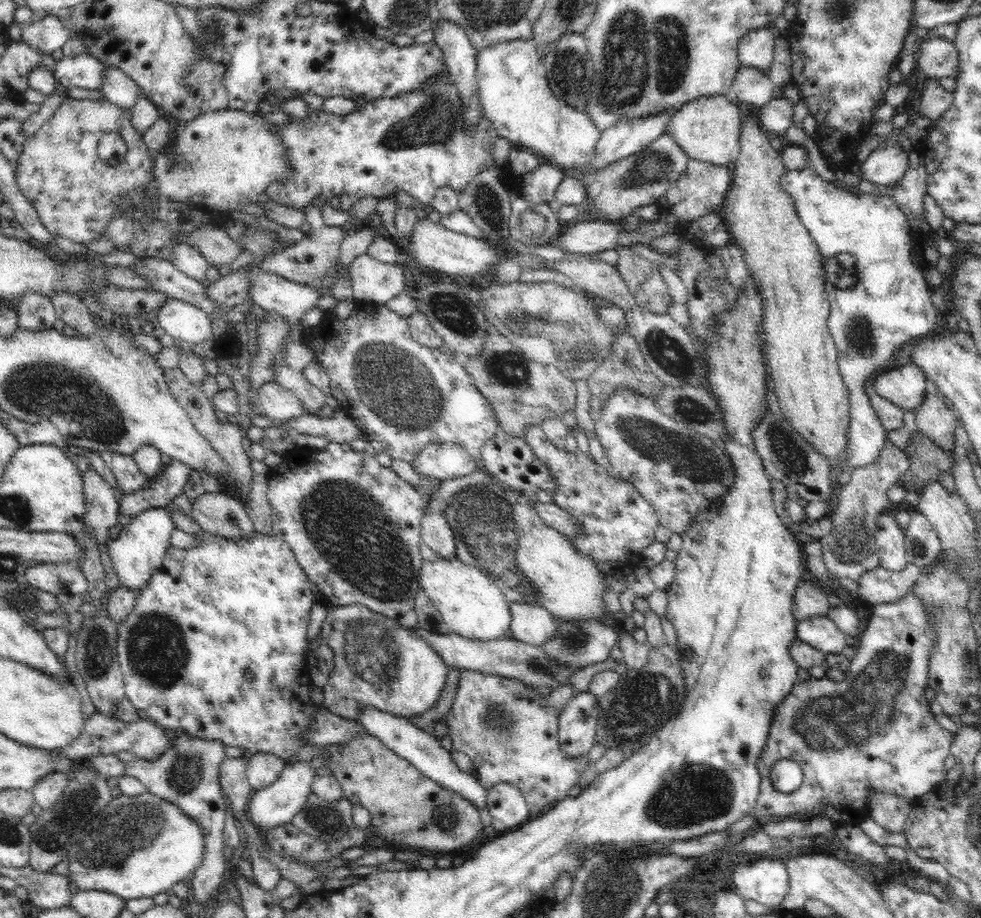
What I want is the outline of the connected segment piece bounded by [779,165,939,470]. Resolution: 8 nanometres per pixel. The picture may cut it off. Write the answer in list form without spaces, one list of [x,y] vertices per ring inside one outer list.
[[[806,165],[803,169],[786,169],[780,177],[782,190],[789,194],[794,210],[800,222],[806,227],[809,235],[815,240],[818,249],[825,258],[832,258],[842,252],[850,253],[856,258],[856,277],[854,286],[828,290],[830,305],[827,318],[827,327],[837,348],[837,363],[839,373],[849,394],[850,424],[848,432],[847,467],[849,470],[868,466],[876,462],[887,438],[884,429],[870,398],[866,393],[868,380],[872,381],[878,372],[886,368],[886,364],[893,360],[894,352],[901,350],[905,342],[921,339],[928,332],[934,330],[939,311],[932,303],[932,288],[924,279],[922,272],[928,269],[928,262],[924,254],[928,251],[922,245],[921,239],[926,235],[913,230],[906,215],[899,209],[891,196],[878,196],[869,193],[854,195],[840,189],[832,181],[826,181],[816,173],[812,166]]]

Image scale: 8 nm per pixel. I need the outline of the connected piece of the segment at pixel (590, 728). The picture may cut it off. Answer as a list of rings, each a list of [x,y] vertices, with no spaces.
[[[588,691],[573,696],[558,717],[558,739],[563,755],[587,756],[596,742],[599,724],[599,699]]]

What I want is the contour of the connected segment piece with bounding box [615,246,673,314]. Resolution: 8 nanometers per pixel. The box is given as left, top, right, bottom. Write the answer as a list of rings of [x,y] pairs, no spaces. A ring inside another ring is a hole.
[[[628,246],[615,249],[620,256],[616,266],[636,302],[644,310],[666,314],[673,299],[660,275],[658,264],[637,256]]]

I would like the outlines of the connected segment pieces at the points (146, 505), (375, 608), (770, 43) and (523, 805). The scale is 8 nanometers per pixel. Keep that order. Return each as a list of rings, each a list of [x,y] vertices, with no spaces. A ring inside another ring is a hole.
[[[173,460],[163,466],[156,477],[144,489],[133,494],[125,494],[118,501],[119,513],[123,516],[136,516],[143,511],[158,510],[166,506],[180,494],[193,470],[188,464]]]
[[[330,442],[323,449],[313,447],[311,449],[312,476],[308,476],[304,470],[298,472],[296,468],[292,468],[288,460],[284,460],[284,464],[280,464],[276,468],[270,468],[270,470],[274,470],[272,474],[269,474],[267,491],[270,507],[272,508],[272,535],[282,539],[282,541],[286,542],[286,545],[290,546],[298,564],[304,569],[310,582],[317,585],[319,591],[322,593],[322,597],[328,604],[334,607],[362,605],[362,607],[366,607],[372,613],[385,616],[386,618],[390,618],[390,620],[395,620],[404,628],[416,629],[418,619],[416,616],[417,613],[415,612],[414,598],[419,592],[419,576],[424,561],[419,549],[421,542],[421,519],[426,514],[426,506],[432,500],[432,494],[440,488],[442,482],[438,481],[438,479],[424,477],[422,478],[420,487],[414,488],[412,484],[408,484],[406,480],[400,478],[392,468],[380,466],[374,457],[369,456],[365,452],[354,451],[349,443]],[[308,478],[312,478],[312,504],[308,504],[308,484],[306,484]]]
[[[769,28],[750,30],[738,44],[738,59],[742,66],[756,67],[768,74],[773,64],[775,38]]]
[[[508,783],[494,784],[486,793],[486,806],[496,832],[520,826],[530,815],[525,796]]]

